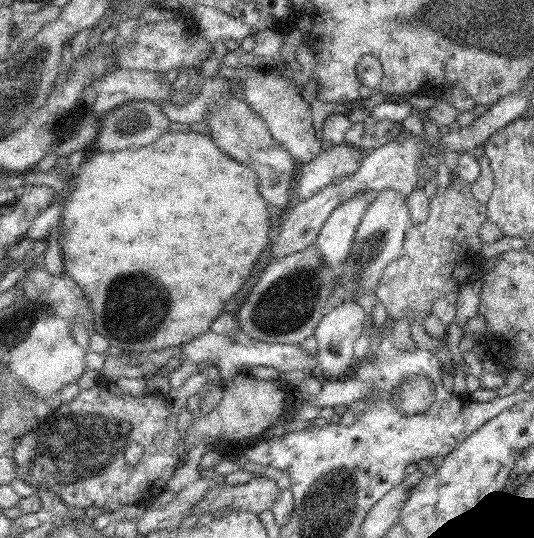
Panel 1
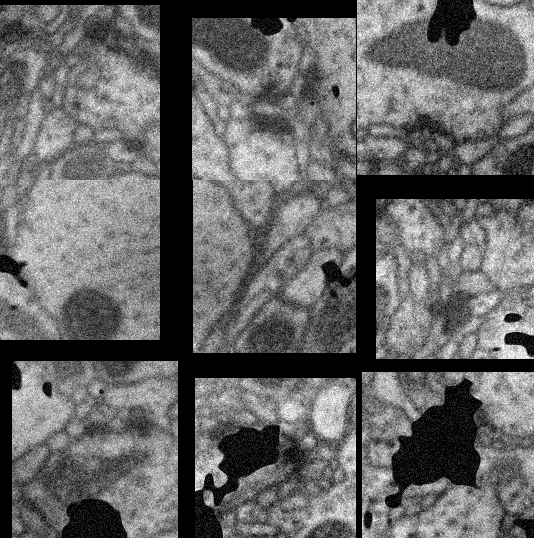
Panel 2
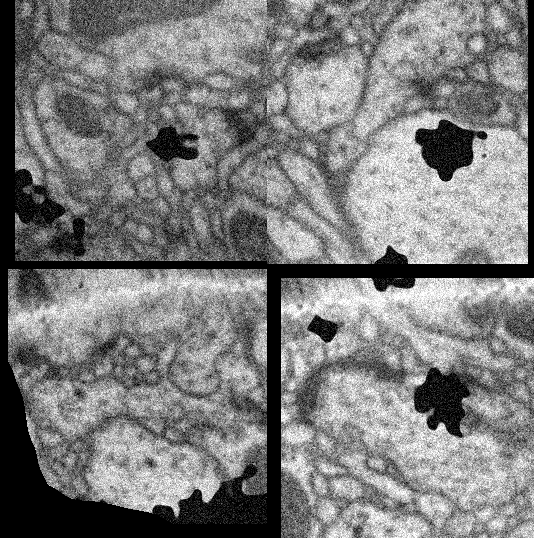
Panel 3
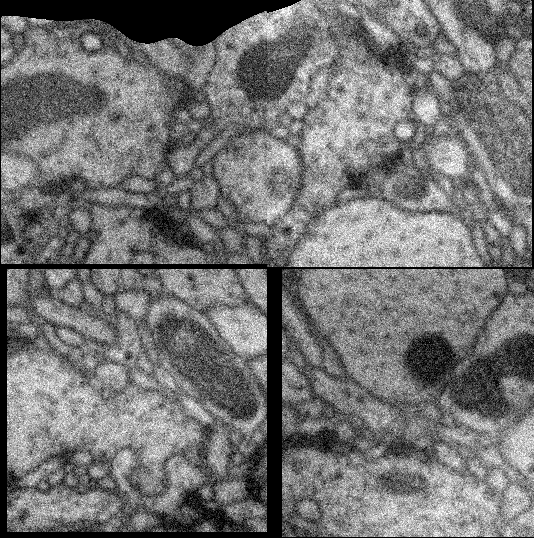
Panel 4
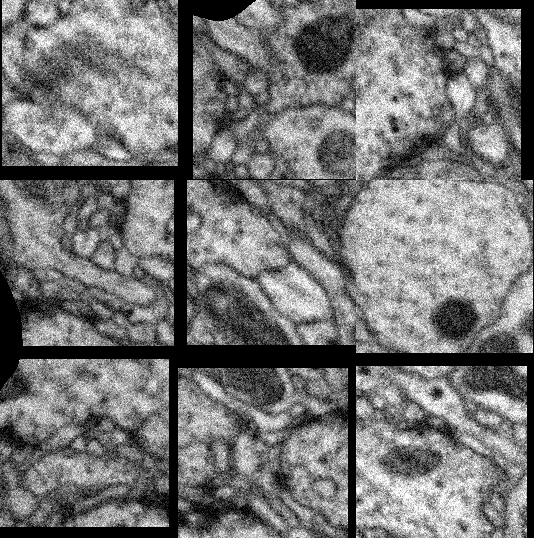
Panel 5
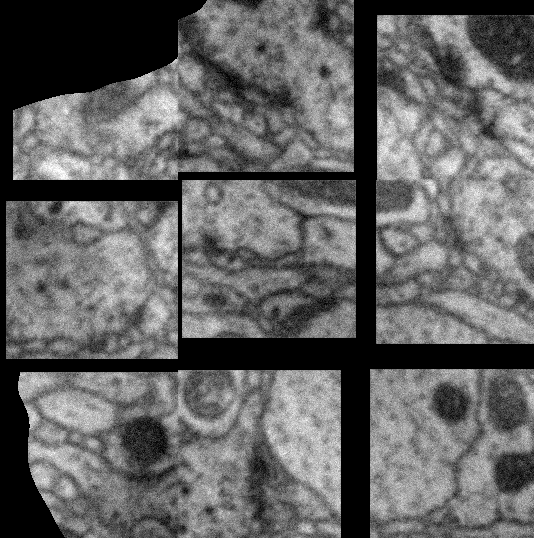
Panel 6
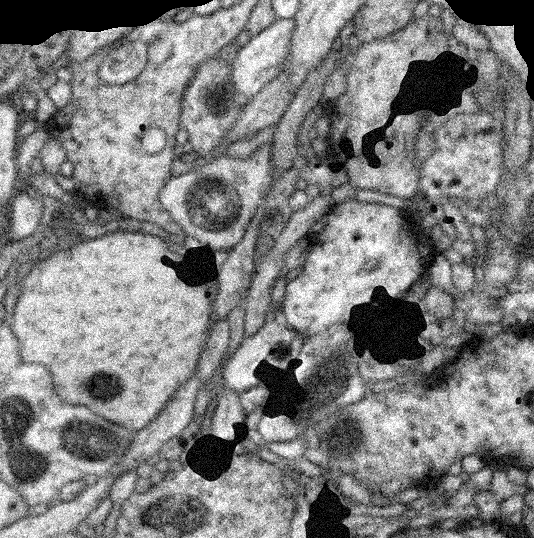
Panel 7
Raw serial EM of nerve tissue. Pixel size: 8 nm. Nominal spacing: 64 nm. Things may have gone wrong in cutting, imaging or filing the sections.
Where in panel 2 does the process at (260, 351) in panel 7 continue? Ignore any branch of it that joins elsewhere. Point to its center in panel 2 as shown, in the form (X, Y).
(303, 289)

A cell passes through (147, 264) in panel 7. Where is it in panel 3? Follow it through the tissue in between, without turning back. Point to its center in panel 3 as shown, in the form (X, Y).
(445, 206)

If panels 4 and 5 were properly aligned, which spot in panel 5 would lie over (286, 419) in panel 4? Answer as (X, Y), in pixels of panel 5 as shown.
(305, 399)

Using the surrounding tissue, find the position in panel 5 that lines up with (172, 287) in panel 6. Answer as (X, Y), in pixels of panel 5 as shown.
(213, 173)

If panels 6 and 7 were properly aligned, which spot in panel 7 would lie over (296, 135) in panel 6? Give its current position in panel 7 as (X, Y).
(391, 376)

